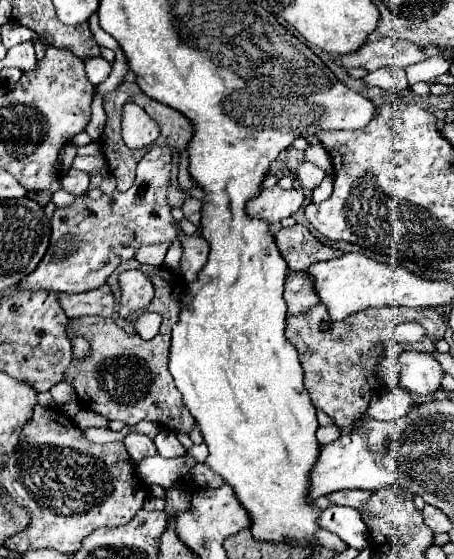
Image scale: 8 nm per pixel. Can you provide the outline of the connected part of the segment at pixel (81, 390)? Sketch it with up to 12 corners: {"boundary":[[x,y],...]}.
{"boundary":[[174,276],[154,284],[160,332],[120,316],[70,320],[90,354],[66,382],[86,410],[190,432],[196,420],[168,372],[178,320]]}

